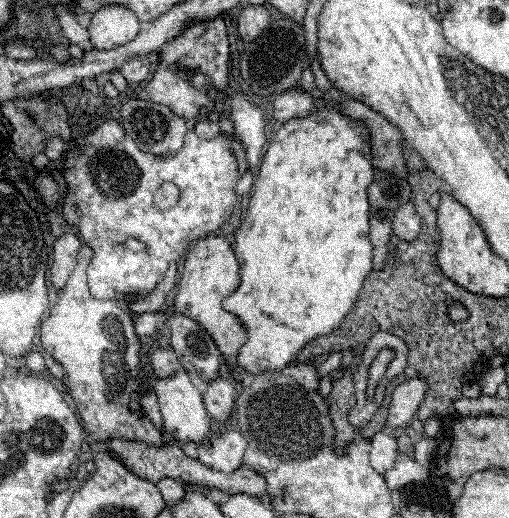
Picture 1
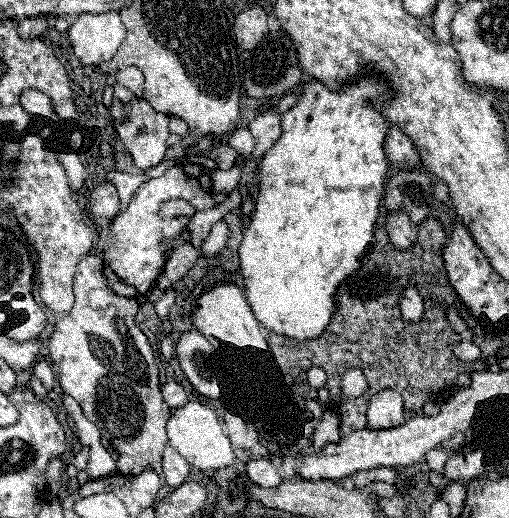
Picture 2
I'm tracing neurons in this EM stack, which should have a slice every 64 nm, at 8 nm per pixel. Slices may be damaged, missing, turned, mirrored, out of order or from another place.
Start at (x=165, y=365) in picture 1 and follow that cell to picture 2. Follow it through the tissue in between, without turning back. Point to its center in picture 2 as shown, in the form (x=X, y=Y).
(x=174, y=395)

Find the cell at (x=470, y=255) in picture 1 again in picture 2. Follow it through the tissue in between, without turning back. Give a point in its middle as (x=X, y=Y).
(x=493, y=302)

